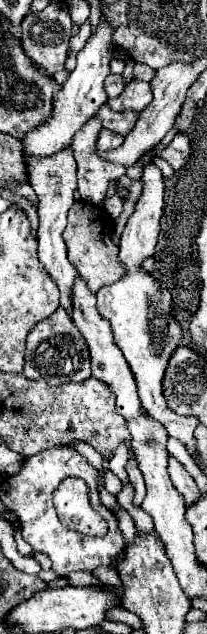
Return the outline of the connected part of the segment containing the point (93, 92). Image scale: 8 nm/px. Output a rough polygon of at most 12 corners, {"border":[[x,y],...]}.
{"border":[[100,24],[54,96],[52,116],[24,140],[50,156],[106,104],[116,26]]}

